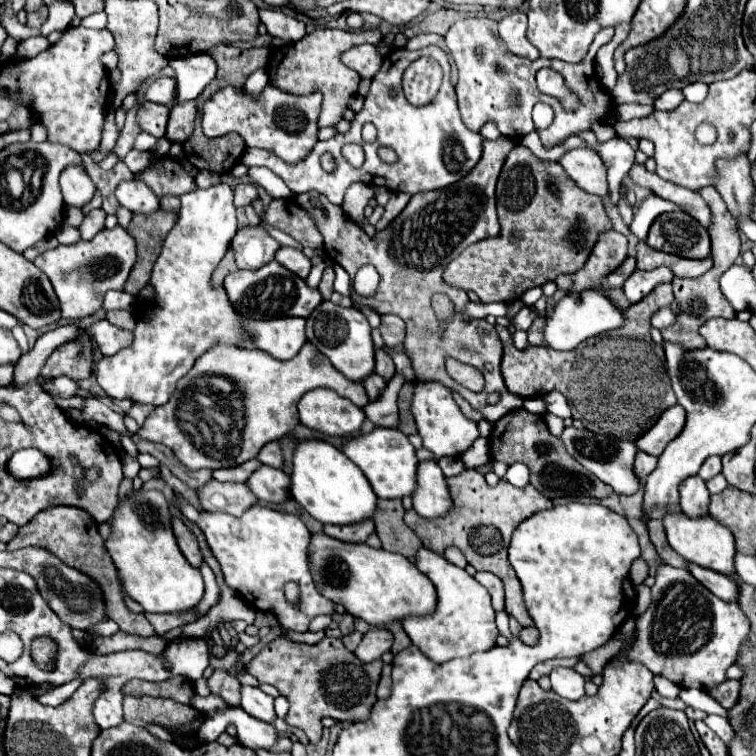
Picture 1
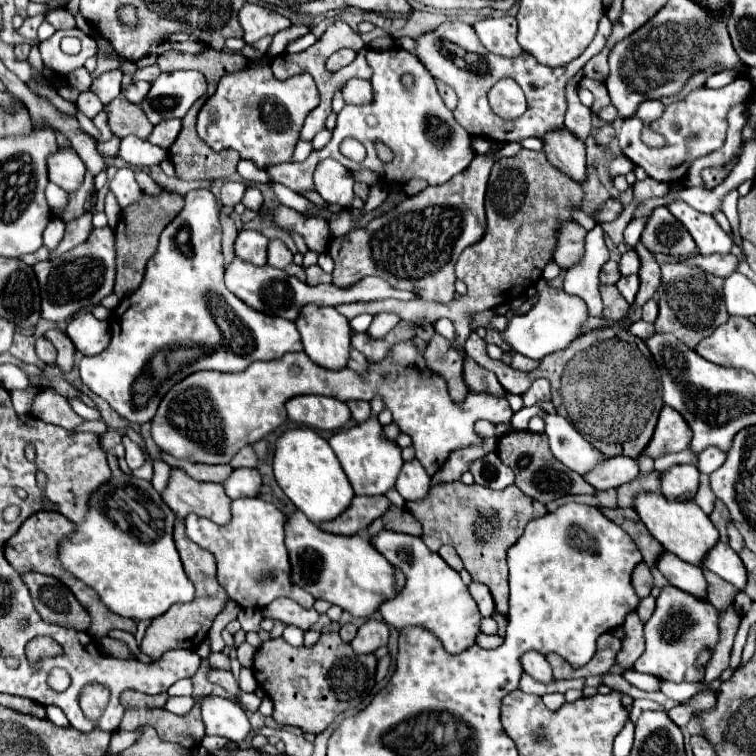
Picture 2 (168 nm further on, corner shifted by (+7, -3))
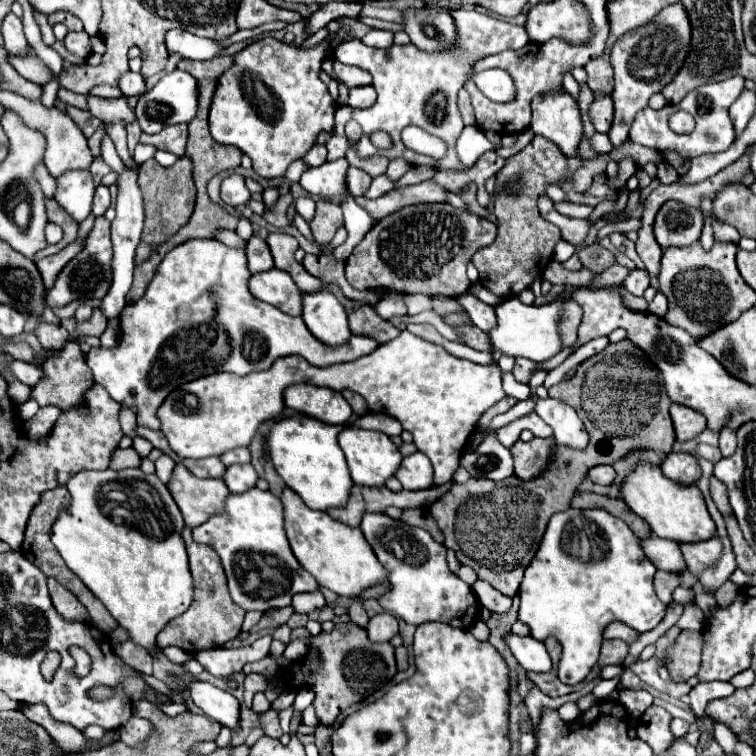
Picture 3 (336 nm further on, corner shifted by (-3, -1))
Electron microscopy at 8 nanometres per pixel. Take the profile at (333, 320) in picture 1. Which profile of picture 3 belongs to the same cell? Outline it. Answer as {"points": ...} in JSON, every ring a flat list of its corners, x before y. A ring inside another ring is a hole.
{"points":[[328,289,302,295,302,319,316,339,332,347,346,343,352,335,346,309]]}

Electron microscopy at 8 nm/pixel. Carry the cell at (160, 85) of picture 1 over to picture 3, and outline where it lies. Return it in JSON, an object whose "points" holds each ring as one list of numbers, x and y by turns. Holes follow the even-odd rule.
{"points":[[124,71,118,79,118,87,124,95,142,95,146,93,146,83,142,79,140,73,132,73,132,71]]}

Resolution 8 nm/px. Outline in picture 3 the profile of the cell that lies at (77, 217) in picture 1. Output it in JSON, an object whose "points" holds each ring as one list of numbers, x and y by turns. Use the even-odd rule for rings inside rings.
{"points":[[40,163,38,167,34,167,34,179,38,181,38,185,40,185,40,189,42,189,42,193,46,195,46,197,52,197,54,195,54,177,46,171,46,167,44,167,44,163]]}

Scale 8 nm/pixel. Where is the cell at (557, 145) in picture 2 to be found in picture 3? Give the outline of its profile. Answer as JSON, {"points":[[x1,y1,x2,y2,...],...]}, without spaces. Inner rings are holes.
{"points":[[564,89,548,91,532,99,530,129,554,141,566,157,576,155,578,141,582,139,582,123,576,99]]}

